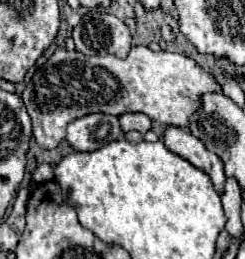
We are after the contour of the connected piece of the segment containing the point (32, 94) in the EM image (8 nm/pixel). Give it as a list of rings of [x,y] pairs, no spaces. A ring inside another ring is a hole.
[[[131,47],[125,59],[115,55],[83,55],[79,51],[57,49],[27,83],[21,99],[33,121],[33,137],[43,149],[55,149],[65,137],[67,125],[89,113],[145,113],[153,121],[187,127],[189,115],[199,109],[199,97],[209,91],[221,91],[215,79],[193,59],[171,53],[151,51],[149,47]]]

